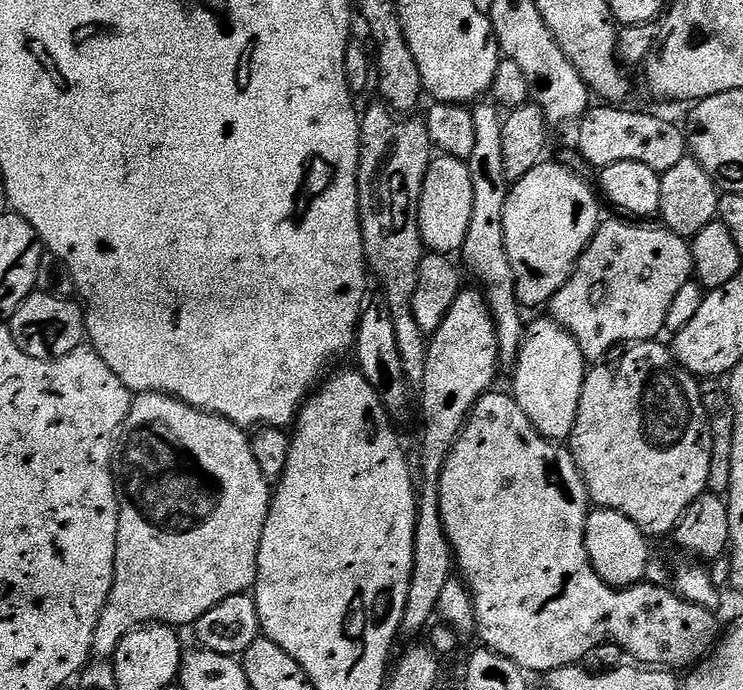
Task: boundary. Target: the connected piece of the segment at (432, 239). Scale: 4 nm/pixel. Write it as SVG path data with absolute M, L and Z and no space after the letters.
M437 155L424 176L418 206L418 226L425 249L432 254L459 253L466 242L466 230L470 230L470 214L474 214L474 182L470 182L470 170L467 163L453 156Z

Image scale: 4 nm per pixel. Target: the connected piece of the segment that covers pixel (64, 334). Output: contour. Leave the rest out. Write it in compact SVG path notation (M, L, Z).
M33 291L13 314L10 321L12 337L16 345L30 358L57 360L85 343L84 310L75 299L63 300L60 296L51 296L48 292L40 291Z

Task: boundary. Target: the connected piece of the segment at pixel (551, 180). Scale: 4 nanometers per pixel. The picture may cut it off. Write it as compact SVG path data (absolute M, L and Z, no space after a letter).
M542 162L509 187L504 215L506 254L510 258L510 270L514 270L516 298L525 309L536 308L539 304L547 305L554 298L554 294L558 294L558 290L566 286L570 274L576 269L576 263L580 261L580 256L594 238L596 231L600 229L601 201L594 188L592 193L591 186L583 179L583 175L572 172L560 164Z

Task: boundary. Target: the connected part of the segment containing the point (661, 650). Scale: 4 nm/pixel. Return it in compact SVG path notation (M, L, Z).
M489 390L480 397L479 402L472 407L472 414L464 431L452 447L452 453L448 455L446 466L442 470L440 479L440 513L448 540L452 543L454 553L454 564L459 575L472 593L474 610L476 611L476 627L478 636L481 636L483 647L491 648L492 651L510 658L525 673L533 674L539 672L545 674L558 667L565 667L567 664L579 665L587 652L595 650L599 644L607 640L617 640L628 652L633 652L635 658L641 665L659 665L661 668L673 670L688 670L700 663L705 656L715 649L718 643L718 632L716 636L716 615L710 608L703 608L694 602L684 600L677 596L671 587L659 588L656 584L641 582L632 585L631 588L612 588L594 570L594 566L588 560L588 551L584 541L584 523L588 520L590 501L588 498L588 487L584 485L582 474L574 462L571 451L567 447L557 447L553 441L546 439L522 410L518 402L507 391L496 392Z

